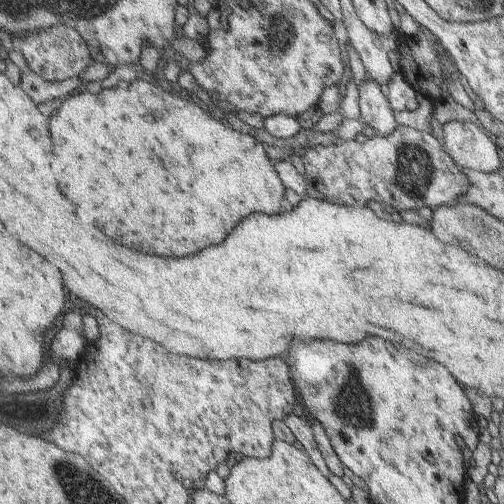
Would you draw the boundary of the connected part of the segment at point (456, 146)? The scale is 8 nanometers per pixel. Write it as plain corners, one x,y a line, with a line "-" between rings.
445,122
442,128
444,149
456,165
478,172
500,172
497,148
491,138
473,122

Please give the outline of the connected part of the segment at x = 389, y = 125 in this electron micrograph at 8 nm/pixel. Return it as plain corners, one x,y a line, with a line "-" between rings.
367,78
358,88
358,108
360,119
369,126
375,135
387,135
397,125
393,118
393,110
385,98
385,92
377,82

